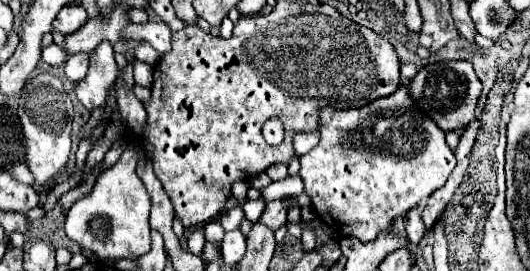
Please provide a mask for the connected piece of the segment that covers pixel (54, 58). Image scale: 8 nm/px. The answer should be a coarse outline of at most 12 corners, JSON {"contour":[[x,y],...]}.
{"contour":[[56,43],[42,49],[42,61],[62,65],[68,59]]}

